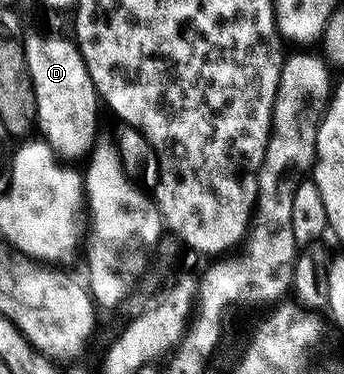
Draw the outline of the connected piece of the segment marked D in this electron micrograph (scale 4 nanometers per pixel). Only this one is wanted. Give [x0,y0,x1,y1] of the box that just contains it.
[24,32,100,158]

